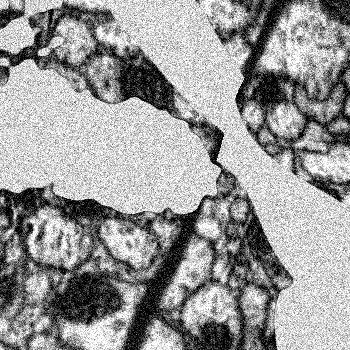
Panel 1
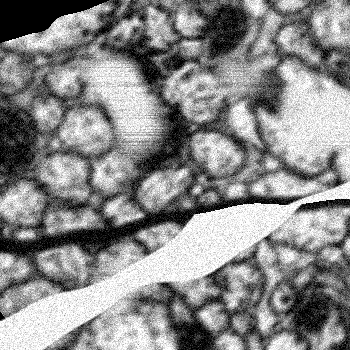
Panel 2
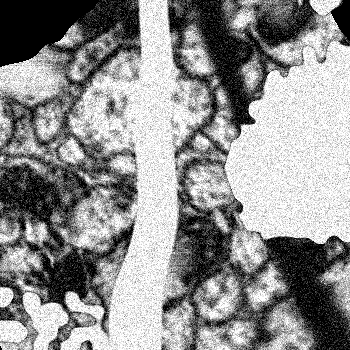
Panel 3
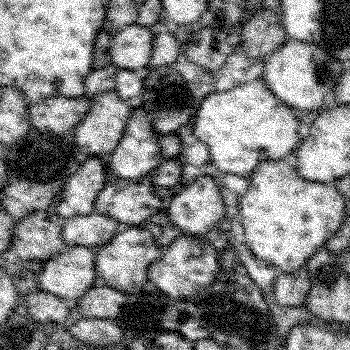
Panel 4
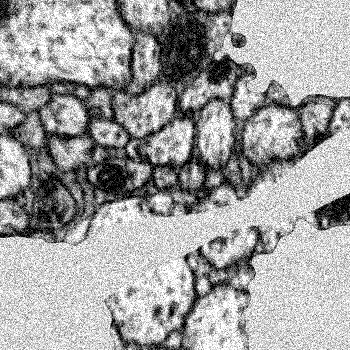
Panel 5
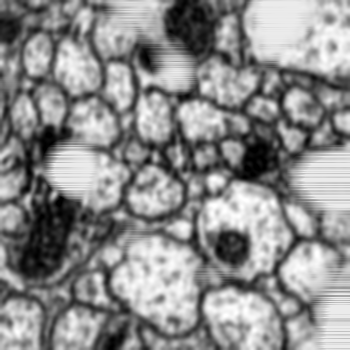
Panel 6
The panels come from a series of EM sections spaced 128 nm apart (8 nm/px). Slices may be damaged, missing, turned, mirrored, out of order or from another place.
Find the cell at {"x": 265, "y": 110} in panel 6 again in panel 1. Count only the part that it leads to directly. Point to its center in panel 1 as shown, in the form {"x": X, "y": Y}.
{"x": 251, "y": 116}

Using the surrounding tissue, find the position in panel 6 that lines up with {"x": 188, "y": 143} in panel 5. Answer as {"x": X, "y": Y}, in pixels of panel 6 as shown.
{"x": 183, "y": 127}

